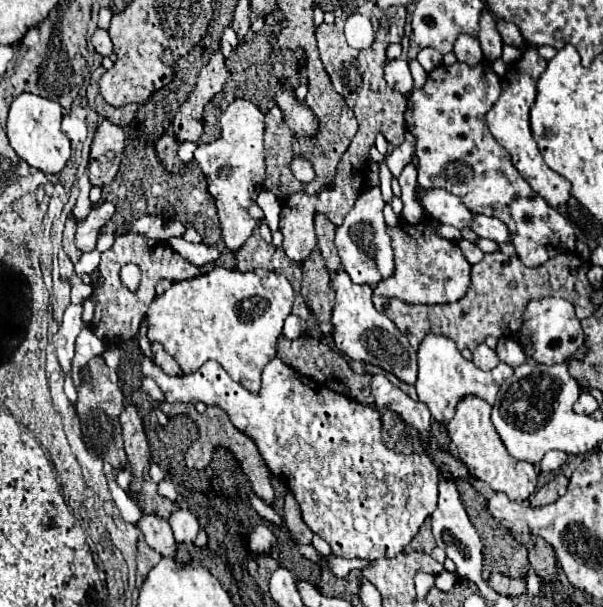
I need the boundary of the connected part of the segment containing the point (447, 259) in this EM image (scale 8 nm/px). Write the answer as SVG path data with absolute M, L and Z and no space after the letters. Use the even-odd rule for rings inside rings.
M431 219L419 225L389 227L393 251L395 251L395 275L381 281L373 291L377 295L397 297L405 303L453 303L461 299L471 283L471 265L463 257L461 249L447 239L441 239L431 229Z

